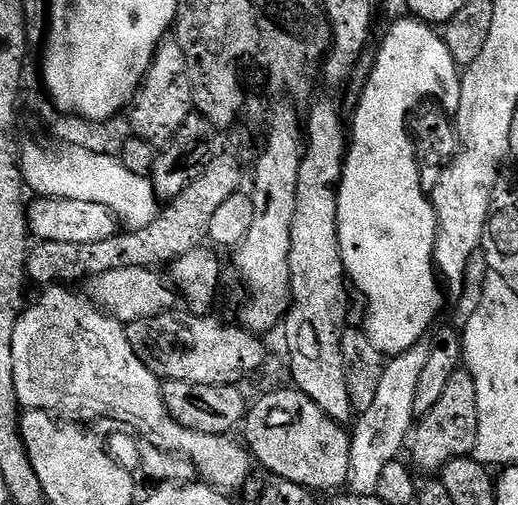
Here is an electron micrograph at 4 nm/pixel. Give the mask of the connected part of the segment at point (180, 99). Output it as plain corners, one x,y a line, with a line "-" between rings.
165,40
157,48
143,83
131,103
131,110
131,133
157,148
169,145
184,126
189,114
193,113
192,81
188,75
186,52
182,52
174,40

